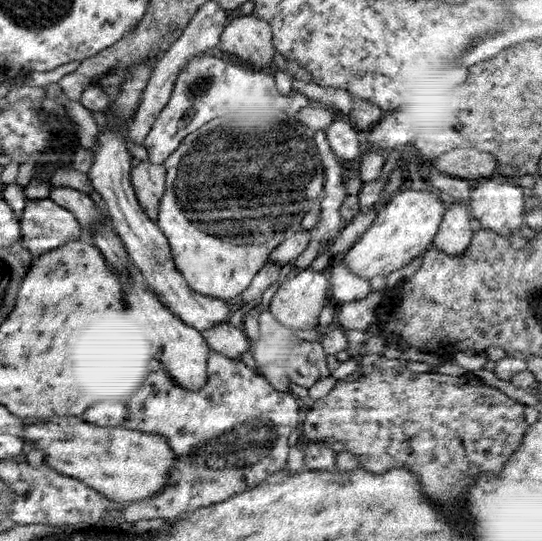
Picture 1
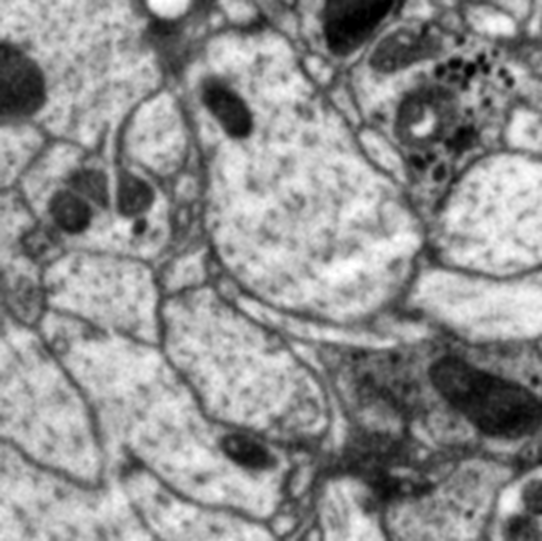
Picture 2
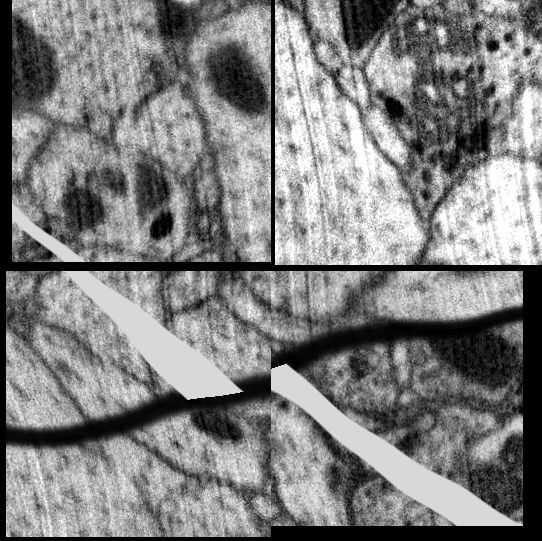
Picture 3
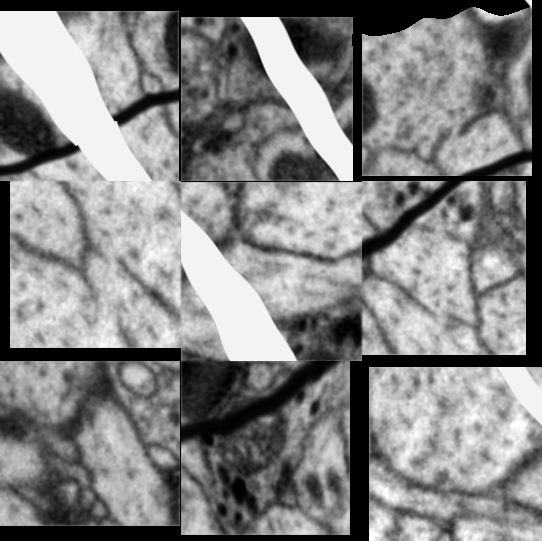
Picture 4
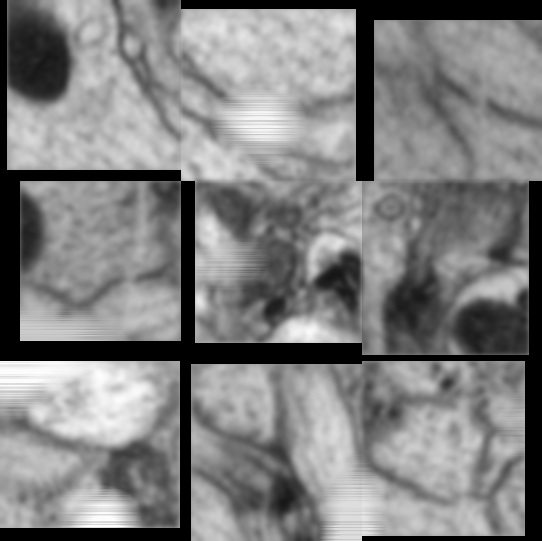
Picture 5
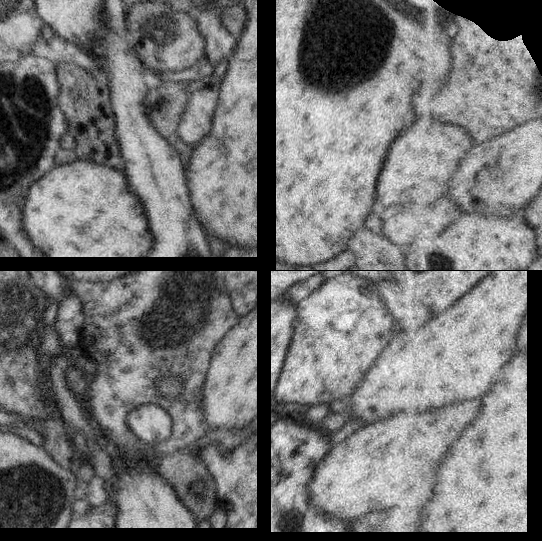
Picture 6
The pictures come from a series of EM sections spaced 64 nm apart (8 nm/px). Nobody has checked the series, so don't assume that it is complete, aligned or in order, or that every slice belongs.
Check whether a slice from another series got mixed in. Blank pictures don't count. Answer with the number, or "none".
1

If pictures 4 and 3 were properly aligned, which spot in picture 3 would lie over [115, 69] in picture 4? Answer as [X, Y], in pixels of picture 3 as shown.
[284, 40]

